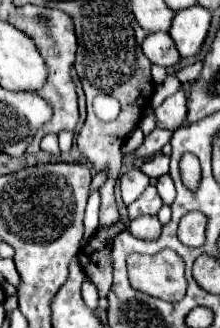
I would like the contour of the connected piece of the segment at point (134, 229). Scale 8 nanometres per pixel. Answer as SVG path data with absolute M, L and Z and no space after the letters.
M139 217L135 221L131 221L131 225L127 227L127 231L137 237L137 239L145 239L145 241L153 241L161 235L161 223L157 217Z

